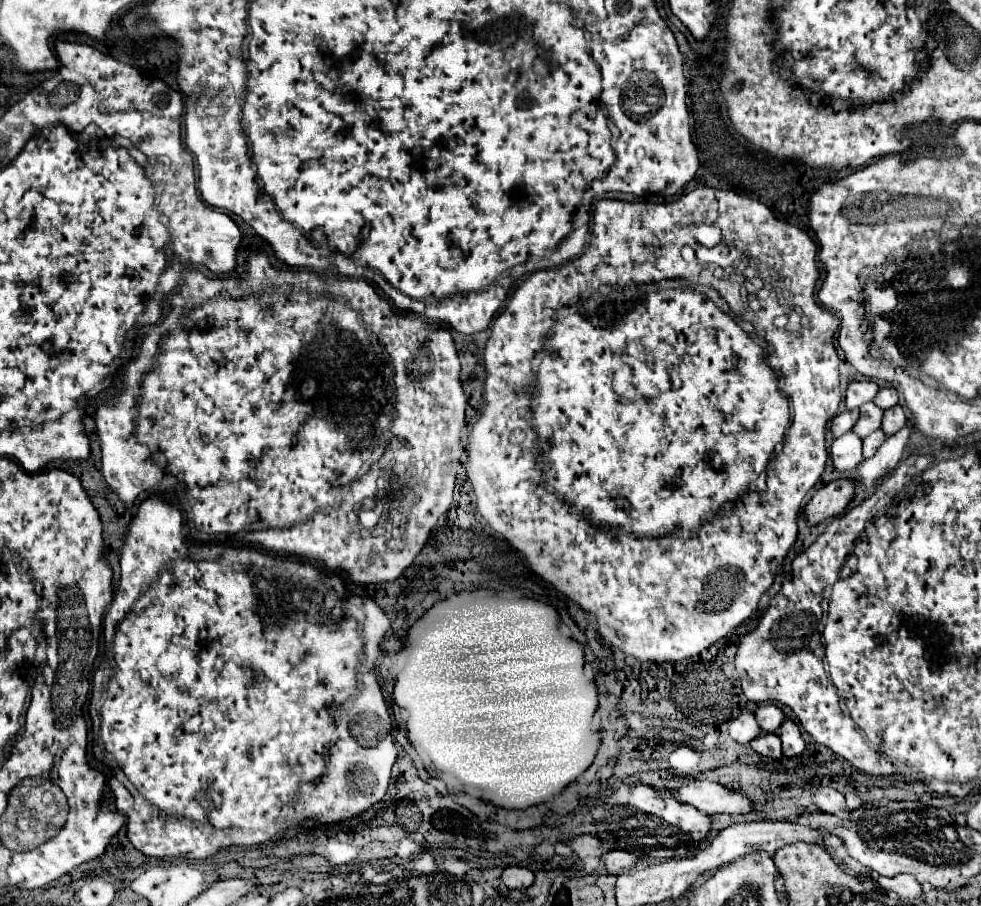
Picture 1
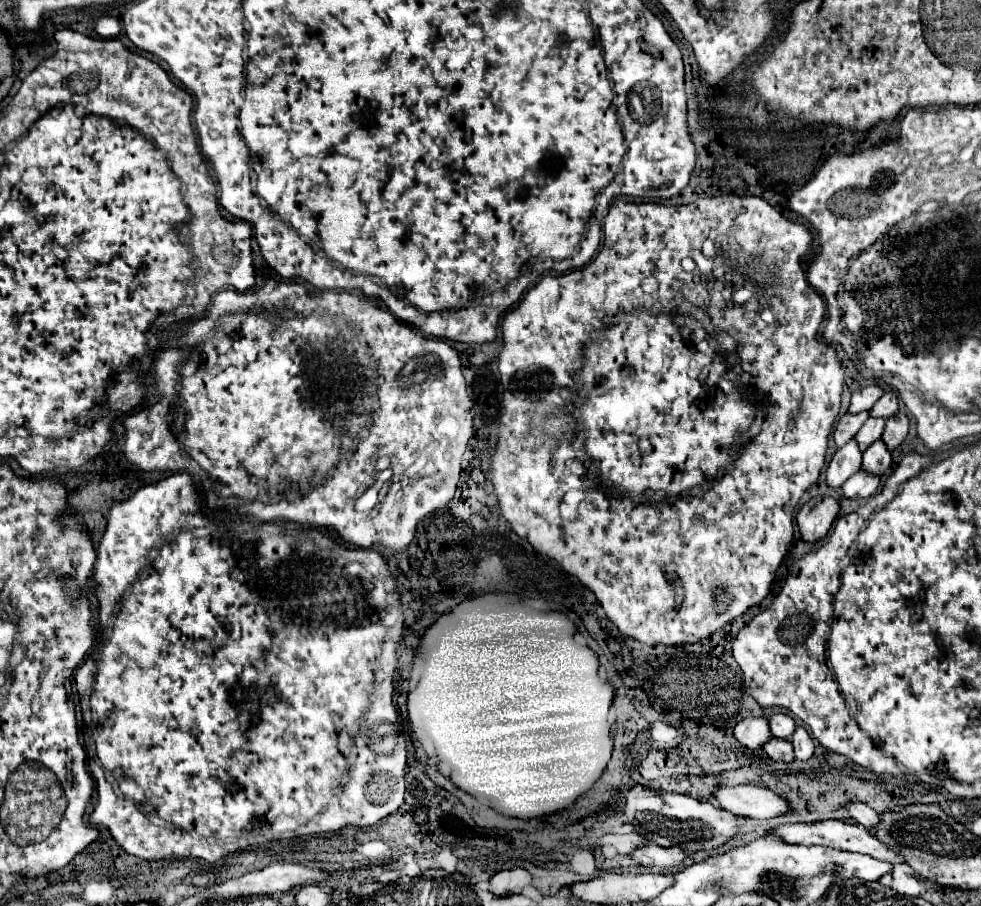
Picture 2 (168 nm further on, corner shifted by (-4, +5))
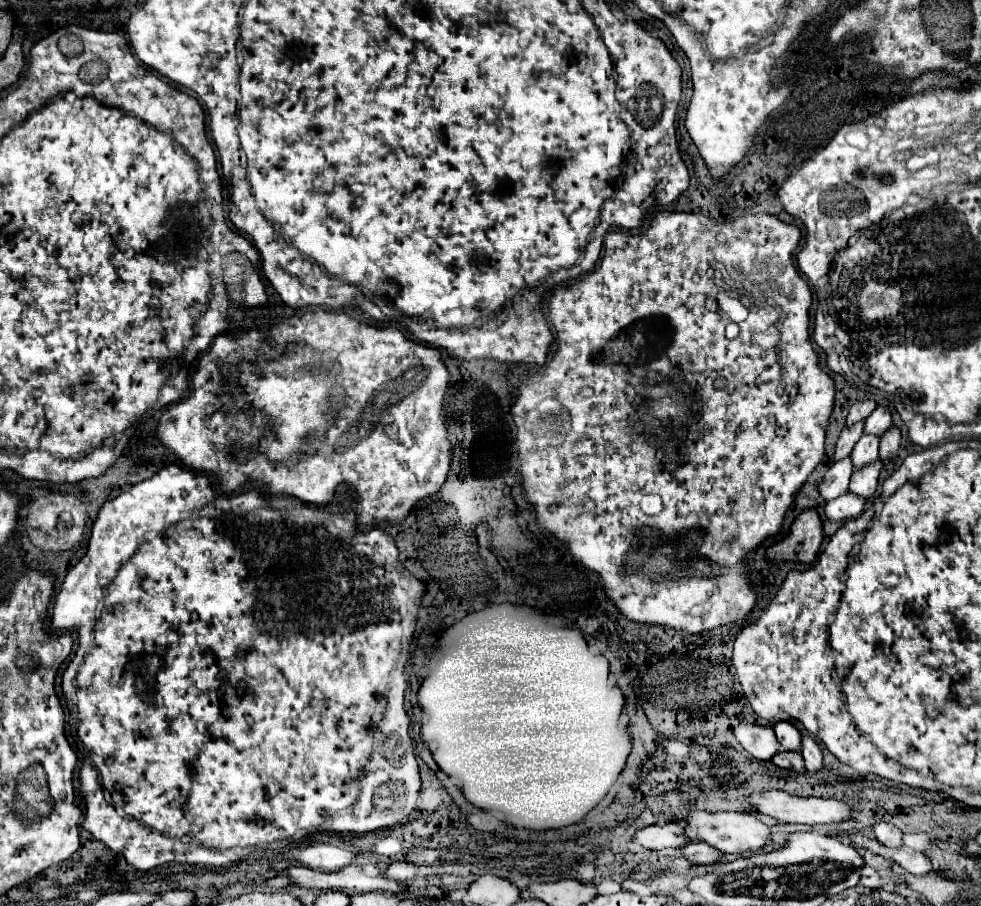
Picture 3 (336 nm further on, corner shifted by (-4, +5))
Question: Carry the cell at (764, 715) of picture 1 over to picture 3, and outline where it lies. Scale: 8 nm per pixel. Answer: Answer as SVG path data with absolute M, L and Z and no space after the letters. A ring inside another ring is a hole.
M778 722L774 726L774 732L776 732L776 738L778 738L778 742L780 742L780 746L784 750L800 750L802 734L800 734L800 730L794 724Z

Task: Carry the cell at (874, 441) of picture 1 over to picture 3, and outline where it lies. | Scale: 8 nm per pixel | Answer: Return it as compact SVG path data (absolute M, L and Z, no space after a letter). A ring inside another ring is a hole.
M878 460L876 466L866 466L864 470L856 470L850 478L850 492L860 496L860 498L870 498L876 492L878 484L878 474L880 474L882 462Z

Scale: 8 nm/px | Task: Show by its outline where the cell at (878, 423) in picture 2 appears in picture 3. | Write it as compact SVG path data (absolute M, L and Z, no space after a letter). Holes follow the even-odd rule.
M864 434L864 436L856 442L856 446L854 446L852 454L850 454L854 470L860 470L860 468L864 468L864 466L868 466L868 464L874 464L874 462L878 460L878 440L880 440L880 438L872 438L872 436Z

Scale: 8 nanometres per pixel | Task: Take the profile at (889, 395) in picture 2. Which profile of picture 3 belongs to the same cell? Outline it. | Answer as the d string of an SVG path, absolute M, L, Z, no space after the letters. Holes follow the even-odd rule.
M878 406L864 422L864 434L882 436L892 426L892 416L886 406Z

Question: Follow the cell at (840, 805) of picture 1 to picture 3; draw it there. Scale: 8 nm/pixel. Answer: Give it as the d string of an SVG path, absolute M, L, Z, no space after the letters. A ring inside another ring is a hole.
M878 822L878 824L874 826L874 834L878 836L878 842L884 844L884 846L888 846L888 848L900 848L900 846L904 844L902 832L900 832L896 826L892 826L892 824Z

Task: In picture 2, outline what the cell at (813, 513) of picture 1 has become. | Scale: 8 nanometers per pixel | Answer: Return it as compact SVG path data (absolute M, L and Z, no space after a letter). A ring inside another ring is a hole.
M832 496L808 500L796 516L802 538L806 542L816 542L818 538L826 536L826 532L830 530L832 522L838 516L838 510L840 510L840 502Z

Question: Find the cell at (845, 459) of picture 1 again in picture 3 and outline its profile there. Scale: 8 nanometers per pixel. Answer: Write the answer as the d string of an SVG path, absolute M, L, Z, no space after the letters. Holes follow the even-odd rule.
M844 458L840 462L830 464L828 472L824 474L824 478L818 484L818 490L820 490L820 496L824 498L824 502L834 500L840 494L846 494L850 476L852 476L852 462L850 462L850 458Z

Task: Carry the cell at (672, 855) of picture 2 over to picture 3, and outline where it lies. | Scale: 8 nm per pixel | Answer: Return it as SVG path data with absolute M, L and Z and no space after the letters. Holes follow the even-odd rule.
M690 842L682 850L684 850L686 858L696 864L714 864L714 862L722 860L722 852L706 842Z

